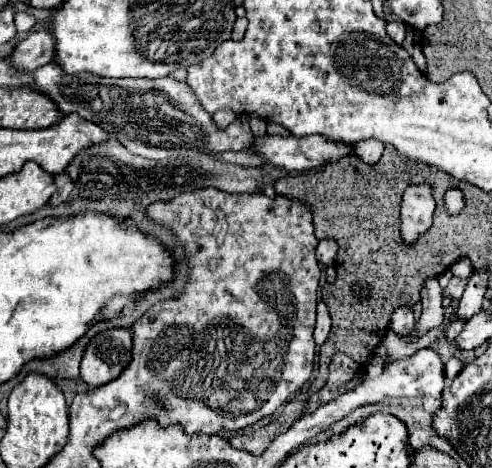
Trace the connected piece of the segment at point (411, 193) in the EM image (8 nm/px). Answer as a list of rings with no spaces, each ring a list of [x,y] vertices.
[[[428,185],[408,187],[402,201],[402,237],[404,241],[414,243],[422,231],[430,227],[434,213],[434,199]]]

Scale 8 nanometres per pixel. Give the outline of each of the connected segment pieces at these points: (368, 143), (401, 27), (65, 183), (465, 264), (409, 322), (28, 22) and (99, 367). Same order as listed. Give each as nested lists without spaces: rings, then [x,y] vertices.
[[[364,139],[364,141],[354,145],[354,151],[358,153],[360,159],[364,159],[368,163],[374,163],[374,161],[380,159],[380,155],[384,151],[384,145],[378,143],[378,139]]]
[[[390,21],[390,23],[386,25],[386,31],[388,31],[388,35],[390,35],[396,43],[402,43],[404,37],[406,37],[406,25],[400,23],[400,21]]]
[[[66,173],[56,175],[54,181],[56,181],[56,193],[50,197],[50,205],[56,207],[56,205],[60,205],[62,201],[66,201],[66,197],[70,195],[70,191],[72,191],[72,183],[70,183],[70,177],[68,177]]]
[[[462,257],[462,259],[458,259],[458,265],[452,265],[452,267],[450,267],[450,271],[452,271],[454,277],[466,279],[466,277],[474,271],[474,267],[472,267],[472,261],[470,261],[468,257]]]
[[[406,305],[396,307],[396,311],[392,313],[392,321],[390,321],[390,329],[398,335],[408,335],[414,327],[416,319],[414,319],[414,311]]]
[[[16,12],[14,14],[14,22],[18,32],[28,32],[36,24],[36,19],[26,12]]]
[[[114,327],[96,333],[84,349],[80,361],[80,377],[90,387],[100,387],[130,363],[132,335],[126,327]]]

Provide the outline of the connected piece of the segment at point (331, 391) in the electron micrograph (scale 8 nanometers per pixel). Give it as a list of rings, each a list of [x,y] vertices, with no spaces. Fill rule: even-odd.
[[[336,353],[330,363],[330,377],[326,385],[314,395],[310,395],[310,399],[306,401],[304,415],[310,415],[324,403],[330,403],[332,399],[344,395],[346,391],[356,389],[358,383],[362,383],[362,379],[364,379],[364,367],[352,361],[350,357],[346,357],[344,353]]]

